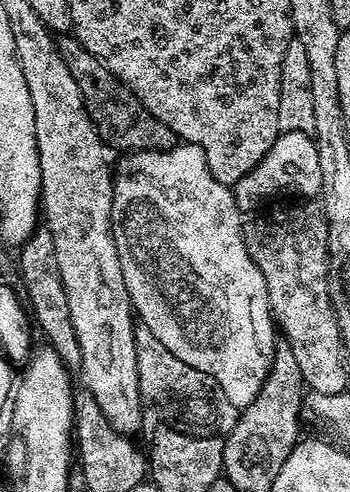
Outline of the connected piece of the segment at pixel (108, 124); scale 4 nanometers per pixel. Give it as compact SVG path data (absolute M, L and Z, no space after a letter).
M61 35L56 38L56 42L63 63L67 63L67 71L71 71L71 76L83 95L87 115L106 145L114 150L132 151L134 149L171 149L178 144L179 138L173 134L171 127L155 119L155 115L151 115L151 111L143 107L140 99L114 73L107 71L107 67L103 67L103 63L95 59L95 55L91 55L91 51L87 51L87 47L83 47L83 43L79 43L76 37Z

